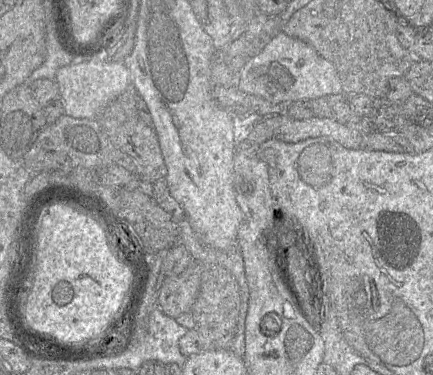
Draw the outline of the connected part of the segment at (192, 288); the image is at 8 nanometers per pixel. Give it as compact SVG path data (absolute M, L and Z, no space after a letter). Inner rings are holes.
M193 262L178 276L163 279L158 295L158 307L167 316L176 319L191 312L199 293L201 265Z

